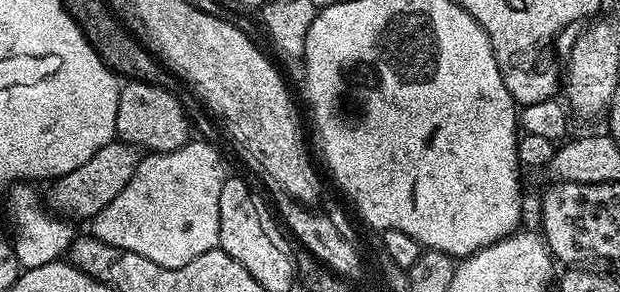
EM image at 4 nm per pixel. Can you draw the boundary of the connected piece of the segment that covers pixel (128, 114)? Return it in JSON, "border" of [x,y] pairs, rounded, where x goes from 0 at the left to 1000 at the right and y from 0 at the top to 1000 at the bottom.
{"border":[[[205,281],[194,318],[187,373],[189,473],[235,524],[281,517],[295,503],[308,473],[306,421],[277,315],[279,308],[252,298],[245,284]]]}

